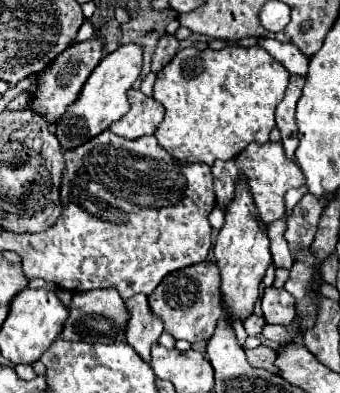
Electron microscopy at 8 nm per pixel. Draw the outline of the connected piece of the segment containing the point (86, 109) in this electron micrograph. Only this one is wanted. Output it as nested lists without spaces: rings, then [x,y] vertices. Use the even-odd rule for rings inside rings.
[[[141,44],[119,46],[115,52],[107,54],[99,62],[99,66],[87,78],[77,102],[73,106],[69,106],[67,114],[63,114],[63,118],[55,130],[55,136],[61,142],[63,150],[71,150],[75,146],[81,146],[83,142],[87,142],[93,136],[107,130],[111,122],[123,118],[129,112],[127,90],[141,76],[141,68],[143,68],[143,46]]]

